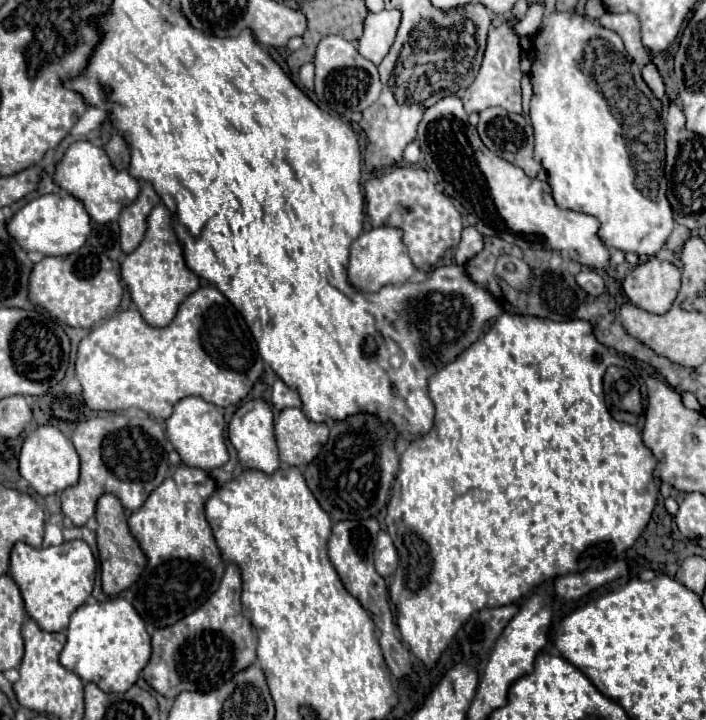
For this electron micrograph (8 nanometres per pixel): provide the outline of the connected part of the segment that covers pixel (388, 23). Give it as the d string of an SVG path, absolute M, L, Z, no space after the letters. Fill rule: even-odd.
M382 10L378 14L368 14L364 20L364 36L358 42L360 56L378 66L396 38L398 24L400 24L398 10Z

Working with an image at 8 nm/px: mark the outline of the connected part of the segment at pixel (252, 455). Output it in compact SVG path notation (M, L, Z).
M264 400L246 402L236 410L236 414L228 426L228 438L238 452L238 460L242 464L242 468L264 468L264 472L276 472L276 468L280 468L272 420L274 420L272 408Z

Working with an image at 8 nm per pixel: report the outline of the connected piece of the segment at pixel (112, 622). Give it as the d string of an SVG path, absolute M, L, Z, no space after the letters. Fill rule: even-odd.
M112 598L106 602L84 604L70 616L68 640L64 650L60 652L60 664L66 670L80 676L82 680L94 682L104 692L128 692L128 688L132 688L140 678L144 664L148 664L150 656L152 656L152 642L150 642L150 634L146 632L146 624L142 616L124 598Z

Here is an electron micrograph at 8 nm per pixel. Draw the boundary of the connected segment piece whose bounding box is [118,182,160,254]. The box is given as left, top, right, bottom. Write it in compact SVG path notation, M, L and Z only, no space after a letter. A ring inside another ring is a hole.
M140 182L142 184L142 192L136 198L136 202L132 202L130 206L126 206L118 218L120 224L120 246L122 252L128 254L132 252L132 248L136 248L136 244L140 244L140 240L144 238L144 228L146 228L146 218L148 212L160 204L160 198L156 194L156 190L152 188L152 184L148 182Z

